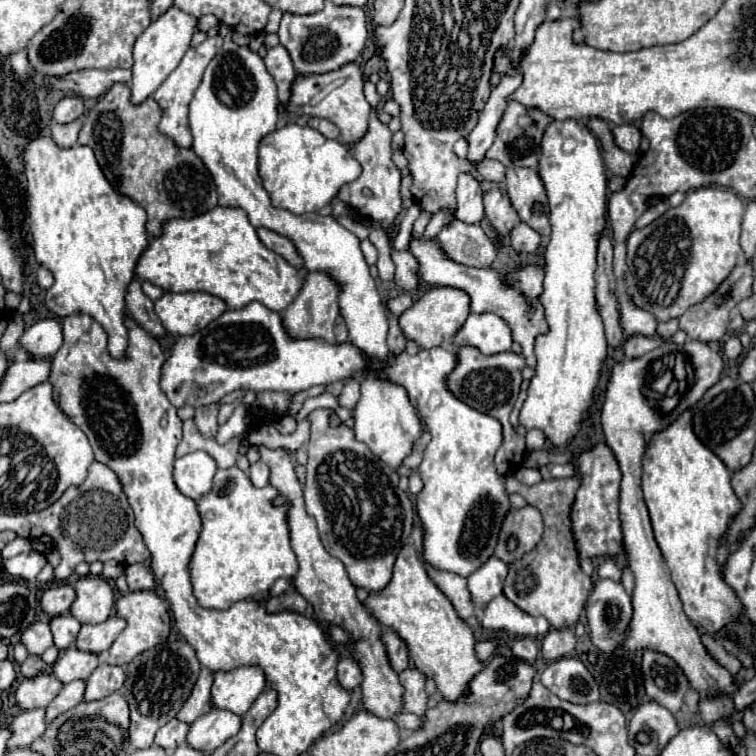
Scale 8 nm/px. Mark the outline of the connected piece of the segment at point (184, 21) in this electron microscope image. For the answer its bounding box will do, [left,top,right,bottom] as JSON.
[130,6,198,104]

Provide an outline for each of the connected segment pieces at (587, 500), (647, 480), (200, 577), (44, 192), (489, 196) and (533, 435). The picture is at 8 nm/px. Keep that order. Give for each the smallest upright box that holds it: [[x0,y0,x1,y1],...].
[[572,444,622,558],[642,410,742,634],[190,468,298,610],[26,136,148,360],[484,188,520,238],[526,428,546,452]]

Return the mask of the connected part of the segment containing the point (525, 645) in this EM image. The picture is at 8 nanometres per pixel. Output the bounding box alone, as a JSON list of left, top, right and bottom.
[512,638,540,662]

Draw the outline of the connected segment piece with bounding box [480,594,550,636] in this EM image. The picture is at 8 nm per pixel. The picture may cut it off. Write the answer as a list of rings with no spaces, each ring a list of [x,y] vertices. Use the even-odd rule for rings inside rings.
[[[504,594],[490,600],[482,610],[480,622],[488,632],[506,632],[514,636],[544,636],[550,630],[546,618],[534,618],[522,612],[514,602],[506,600]]]

